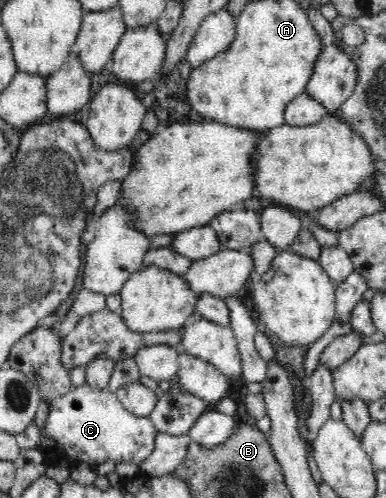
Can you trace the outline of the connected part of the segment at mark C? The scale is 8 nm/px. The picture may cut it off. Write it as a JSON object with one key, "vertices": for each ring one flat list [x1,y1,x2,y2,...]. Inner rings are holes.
{"vertices":[[87,383,78,387,73,386,68,393,52,401,48,409,48,418,42,438,49,437,57,444,57,448,64,449,67,456,66,462,71,468,81,463,100,465,107,461,114,462,114,464,130,462,140,465,154,451,154,445,156,445,154,439,156,439,156,434,160,433,154,428,149,417,140,418,130,413,117,399,117,392,110,392,108,388,90,387]]}

